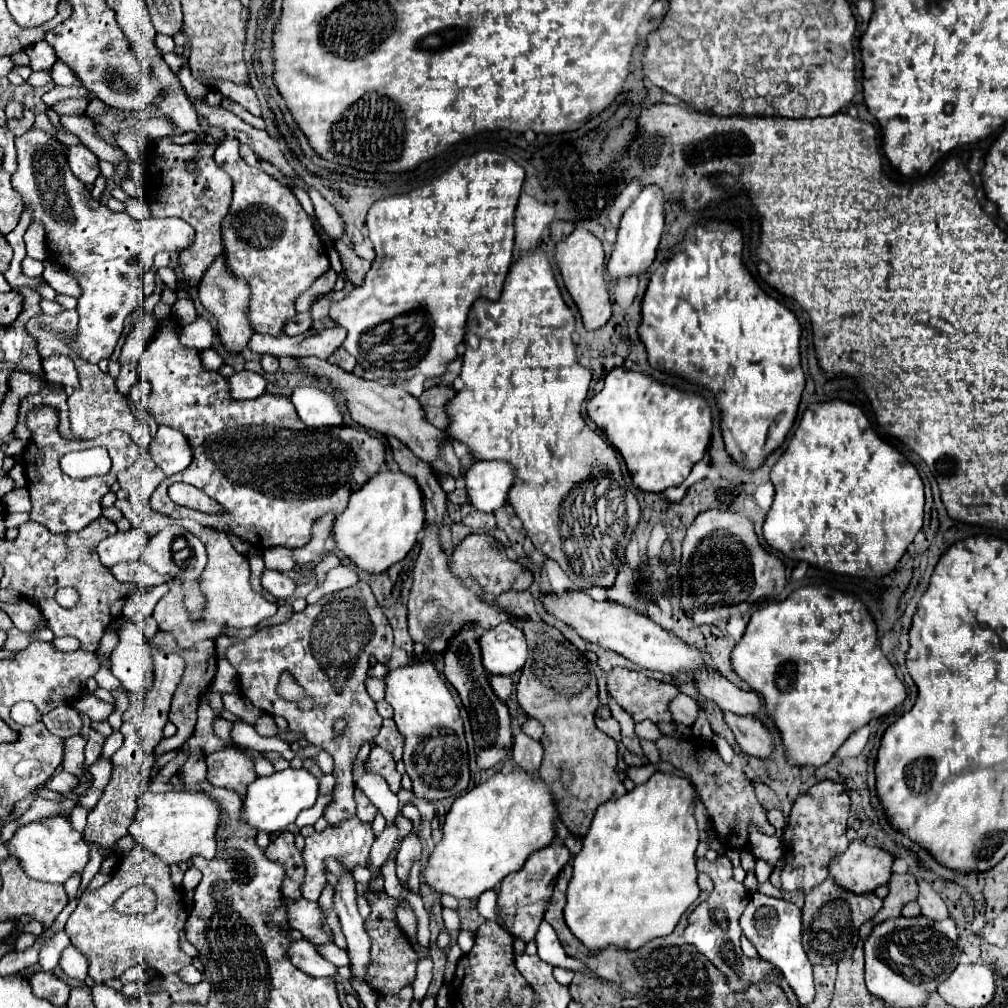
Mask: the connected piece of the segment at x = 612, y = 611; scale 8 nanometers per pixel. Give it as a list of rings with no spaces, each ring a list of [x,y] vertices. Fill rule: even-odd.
[[[564,590],[562,594],[546,592],[542,594],[542,604],[546,612],[554,614],[560,622],[572,626],[584,640],[614,650],[616,654],[622,654],[640,668],[672,674],[682,668],[692,670],[698,666],[708,666],[706,656],[700,650],[680,642],[674,634],[664,632],[656,622],[652,622],[650,618],[632,608],[614,602],[596,602],[582,590]]]

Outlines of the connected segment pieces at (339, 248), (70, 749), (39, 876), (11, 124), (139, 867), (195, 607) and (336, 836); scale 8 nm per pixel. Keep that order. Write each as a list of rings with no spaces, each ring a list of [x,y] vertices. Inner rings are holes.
[[[336,240],[334,242],[334,248],[340,254],[340,262],[342,262],[342,268],[344,268],[346,276],[348,276],[348,280],[352,284],[362,282],[364,276],[366,276],[366,272],[370,270],[370,262],[364,260],[364,258],[360,258],[354,252],[354,248],[348,242],[344,242],[344,240]]]
[[[82,734],[64,738],[64,760],[62,760],[62,770],[74,774],[80,784],[86,784],[88,778],[84,776],[84,746],[86,738]]]
[[[52,816],[44,820],[36,820],[30,824],[20,826],[14,836],[8,842],[10,854],[20,862],[24,872],[42,882],[54,882],[64,884],[72,874],[82,874],[86,862],[88,862],[88,846],[82,840],[80,832],[76,832],[70,822],[62,816]]]
[[[25,109],[21,119],[8,119],[6,125],[15,137],[19,137],[33,126],[34,121],[35,114],[31,110]]]
[[[134,844],[132,852],[120,860],[120,866],[106,886],[82,894],[80,904],[66,922],[66,932],[70,936],[70,942],[88,956],[90,976],[98,984],[102,984],[110,978],[118,978],[124,970],[142,962],[146,962],[160,974],[174,974],[192,964],[192,958],[186,956],[180,948],[180,932],[184,930],[186,918],[188,914],[182,902],[182,892],[172,884],[168,864],[160,862],[160,858]],[[140,882],[148,884],[156,892],[156,910],[152,914],[136,916],[118,914],[114,910],[116,898]]]
[[[168,526],[150,540],[148,548],[142,554],[142,562],[146,562],[158,574],[164,574],[164,576],[170,576],[172,580],[182,582],[184,608],[188,610],[188,618],[192,622],[198,622],[202,618],[204,608],[206,608],[206,598],[204,598],[204,594],[200,592],[200,586],[198,586],[198,578],[200,578],[200,574],[202,574],[202,570],[206,566],[204,544],[194,534],[184,530],[182,526]]]
[[[356,816],[352,820],[346,820],[342,822],[340,826],[328,826],[324,832],[316,832],[312,826],[304,826],[300,830],[300,834],[304,836],[306,840],[306,848],[302,852],[302,858],[304,858],[304,868],[306,868],[306,878],[300,886],[302,890],[302,896],[306,900],[312,900],[316,902],[320,898],[320,892],[322,888],[326,886],[326,866],[324,866],[324,858],[326,856],[334,856],[336,860],[342,860],[350,870],[354,870],[356,864],[362,864],[368,868],[368,852],[372,848],[372,842],[374,842],[374,834],[372,834],[372,828],[370,824],[366,822],[360,822]]]

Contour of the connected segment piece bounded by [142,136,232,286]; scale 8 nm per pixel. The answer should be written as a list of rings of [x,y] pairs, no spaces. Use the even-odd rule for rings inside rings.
[[[162,136],[156,140],[144,140],[144,164],[146,164],[146,192],[142,192],[144,202],[148,204],[150,212],[154,218],[164,218],[164,216],[178,216],[186,220],[188,224],[194,226],[196,230],[196,242],[190,250],[180,252],[178,264],[182,268],[184,280],[190,286],[198,286],[202,276],[206,274],[208,266],[220,256],[222,248],[222,238],[220,238],[220,222],[228,212],[230,198],[232,198],[232,180],[230,176],[214,162],[214,150],[218,148],[216,144],[208,144],[206,140],[194,140],[190,144],[176,144],[172,142],[172,136]]]

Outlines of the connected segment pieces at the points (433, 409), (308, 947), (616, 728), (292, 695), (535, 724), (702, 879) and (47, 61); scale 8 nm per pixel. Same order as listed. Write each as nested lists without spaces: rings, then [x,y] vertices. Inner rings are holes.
[[[432,386],[432,388],[428,388],[428,390],[424,390],[422,392],[422,396],[418,398],[420,400],[420,404],[424,406],[424,418],[432,424],[432,426],[436,426],[436,428],[440,428],[440,430],[444,430],[446,426],[448,426],[448,416],[446,416],[446,412],[444,412],[444,404],[452,398],[456,394],[456,390],[452,388],[452,386]]]
[[[298,940],[292,942],[288,948],[288,960],[300,968],[302,972],[316,976],[316,978],[326,978],[326,976],[336,976],[336,966],[324,960],[316,950],[314,944],[308,940]]]
[[[596,716],[594,718],[596,720],[596,726],[602,730],[602,732],[606,732],[610,738],[614,738],[616,742],[620,740],[620,724],[618,724],[618,720],[614,720],[612,716],[610,718],[600,718],[600,716]]]
[[[282,676],[282,682],[280,682],[280,688],[278,692],[286,698],[286,700],[294,700],[295,702],[302,702],[302,708],[304,710],[310,710],[314,704],[310,702],[310,698],[306,696],[304,689],[298,684],[294,684],[294,680],[290,676]]]
[[[530,718],[530,720],[522,726],[522,732],[524,732],[524,734],[528,734],[528,736],[532,736],[532,738],[536,738],[536,740],[540,740],[540,736],[542,736],[544,728],[542,728],[542,724],[540,724],[538,720]]]
[[[698,874],[698,884],[700,884],[702,892],[700,892],[700,896],[698,896],[696,902],[704,902],[710,896],[710,892],[712,892],[712,880],[710,880],[708,874]]]
[[[38,40],[34,46],[26,48],[26,54],[30,56],[30,68],[32,70],[50,72],[52,66],[54,66],[54,62],[56,62],[54,48],[46,40]]]

